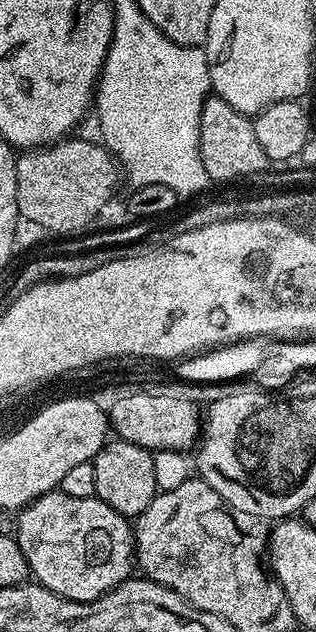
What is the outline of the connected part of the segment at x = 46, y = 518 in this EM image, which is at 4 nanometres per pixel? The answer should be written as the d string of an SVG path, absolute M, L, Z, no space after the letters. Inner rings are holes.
M55 489L32 500L17 512L16 519L18 548L24 553L29 574L60 597L91 603L131 578L135 570L131 520L97 497L68 497Z

